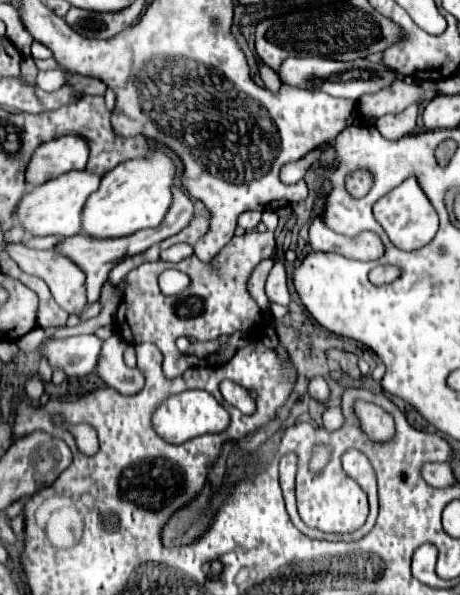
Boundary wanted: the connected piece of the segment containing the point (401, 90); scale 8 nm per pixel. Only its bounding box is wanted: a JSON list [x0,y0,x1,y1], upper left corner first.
[357,79,435,121]

